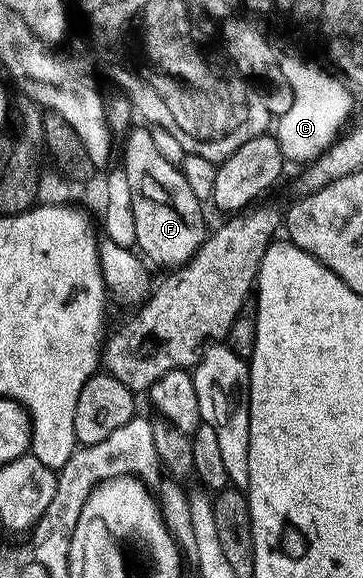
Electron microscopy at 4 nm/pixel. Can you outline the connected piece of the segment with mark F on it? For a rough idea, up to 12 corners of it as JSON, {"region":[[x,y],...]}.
{"region":[[147,127],[124,141],[135,247],[179,269],[204,242],[202,201]]}

